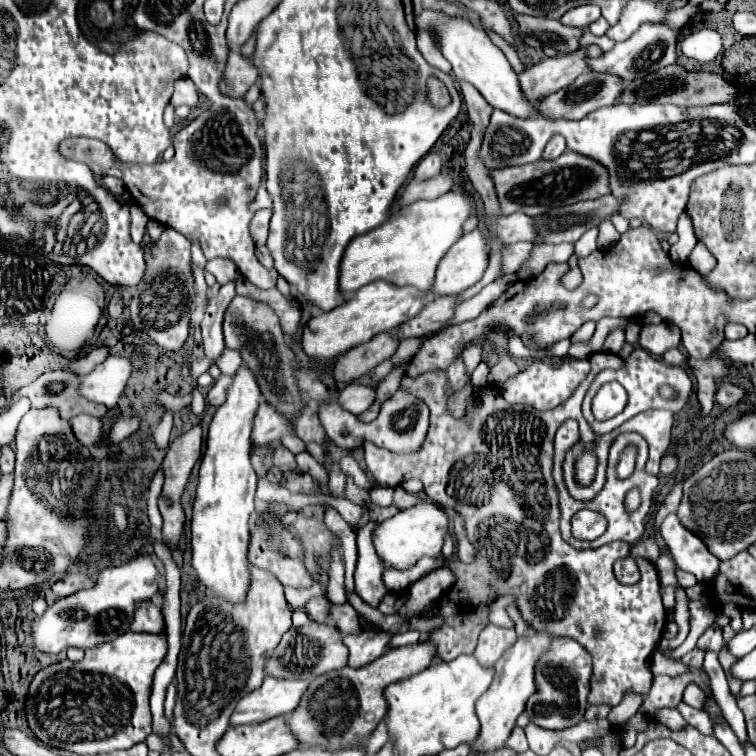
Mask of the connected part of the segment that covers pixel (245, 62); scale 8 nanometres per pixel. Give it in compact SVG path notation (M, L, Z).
M232 50L228 56L228 62L226 62L226 74L220 82L220 90L232 98L244 96L246 90L258 80L258 76L260 76L260 72L254 66L252 58L244 56L238 50Z

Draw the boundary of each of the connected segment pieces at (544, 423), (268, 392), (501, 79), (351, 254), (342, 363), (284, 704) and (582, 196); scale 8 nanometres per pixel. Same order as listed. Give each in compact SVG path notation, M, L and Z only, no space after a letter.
M598 352L590 356L592 370L588 378L580 384L580 388L566 400L562 406L556 406L554 410L534 410L532 406L512 406L502 398L502 392L498 386L484 386L480 388L474 402L466 406L468 420L456 418L448 410L448 398L452 396L450 382L446 372L432 370L426 374L420 374L416 378L404 376L400 380L400 390L410 392L412 396L426 402L430 408L430 430L426 436L426 442L418 454L412 456L396 456L388 450L378 448L372 442L364 442L362 450L366 454L366 472L382 486L398 486L398 482L404 478L418 478L424 484L424 492L430 500L434 500L438 506L454 508L460 516L464 516L466 522L466 534L468 540L476 546L478 560L474 564L462 564L458 560L418 560L412 568L396 570L386 568L384 570L384 584L392 592L406 592L412 582L422 578L424 574L436 570L438 566L450 566L458 582L440 598L438 602L438 616L444 618L444 626L430 634L432 642L438 648L438 654L442 660L454 660L460 654L472 654L476 648L476 640L480 630L488 624L488 606L502 594L514 594L516 604L524 616L524 620L534 626L536 630L544 628L552 636L568 636L580 642L594 660L594 674L592 674L592 690L588 696L590 704L620 704L626 692L636 694L648 694L652 686L652 672L648 668L648 660L652 652L656 650L658 642L662 640L662 632L666 626L666 608L660 598L660 580L656 574L656 566L648 562L646 558L638 556L638 568L640 568L640 582L634 586L620 586L620 582L614 578L612 564L618 558L630 556L632 544L628 542L610 542L606 546L600 546L598 550L576 550L560 536L560 510L558 510L558 492L556 484L552 480L552 456L554 456L554 434L564 420L572 418L578 420L580 430L590 430L586 420L582 418L582 400L590 386L590 380L606 368L622 368L624 360L610 352Z
M236 296L224 314L224 340L228 348L242 352L244 364L252 368L252 372L258 378L264 400L270 402L284 416L290 416L292 420L302 408L302 402L300 402L300 392L292 376L294 354L284 342L284 332L280 328L276 312L268 304L244 306L244 298Z
M424 10L416 24L424 28L426 32L440 34L440 50L442 56L452 64L456 80L464 80L474 84L474 88L486 98L486 102L492 108L498 108L502 112L508 112L516 118L536 118L538 108L534 102L524 98L524 92L520 92L520 82L512 66L508 64L506 56L498 46L492 44L488 34L482 28L472 26L468 20L452 20L450 16L440 16L440 12Z
M458 190L436 200L416 200L400 208L382 226L356 236L348 244L340 264L340 290L352 294L368 282L386 280L392 284L416 284L416 288L432 292L438 262L464 234L462 226L470 212L472 204L468 196Z
M380 332L372 340L350 348L344 356L340 356L334 378L340 382L350 382L354 378L364 376L368 370L376 368L382 360L388 360L394 356L400 340L394 332Z
M266 676L260 688L246 694L236 704L236 710L230 718L232 726L264 722L268 718L294 712L308 684L310 682L304 680L276 680L272 676Z
M564 152L556 160L536 160L532 164L498 168L490 172L496 194L502 206L502 214L508 216L512 212L524 212L528 216L540 216L550 212L552 208L568 206L582 200L596 200L610 194L610 172L600 162L580 156L578 152Z

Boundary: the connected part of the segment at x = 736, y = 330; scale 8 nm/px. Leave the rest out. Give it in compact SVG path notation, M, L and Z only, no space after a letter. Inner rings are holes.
M726 324L724 329L725 339L728 340L738 340L744 338L748 334L748 330L746 330L746 326L742 326L742 324Z

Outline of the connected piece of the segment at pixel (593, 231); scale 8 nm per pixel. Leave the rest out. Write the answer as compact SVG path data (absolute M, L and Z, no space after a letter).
M592 227L586 231L586 234L574 244L574 252L582 258L582 256L588 256L590 252L594 252L598 249L597 247L598 227Z

